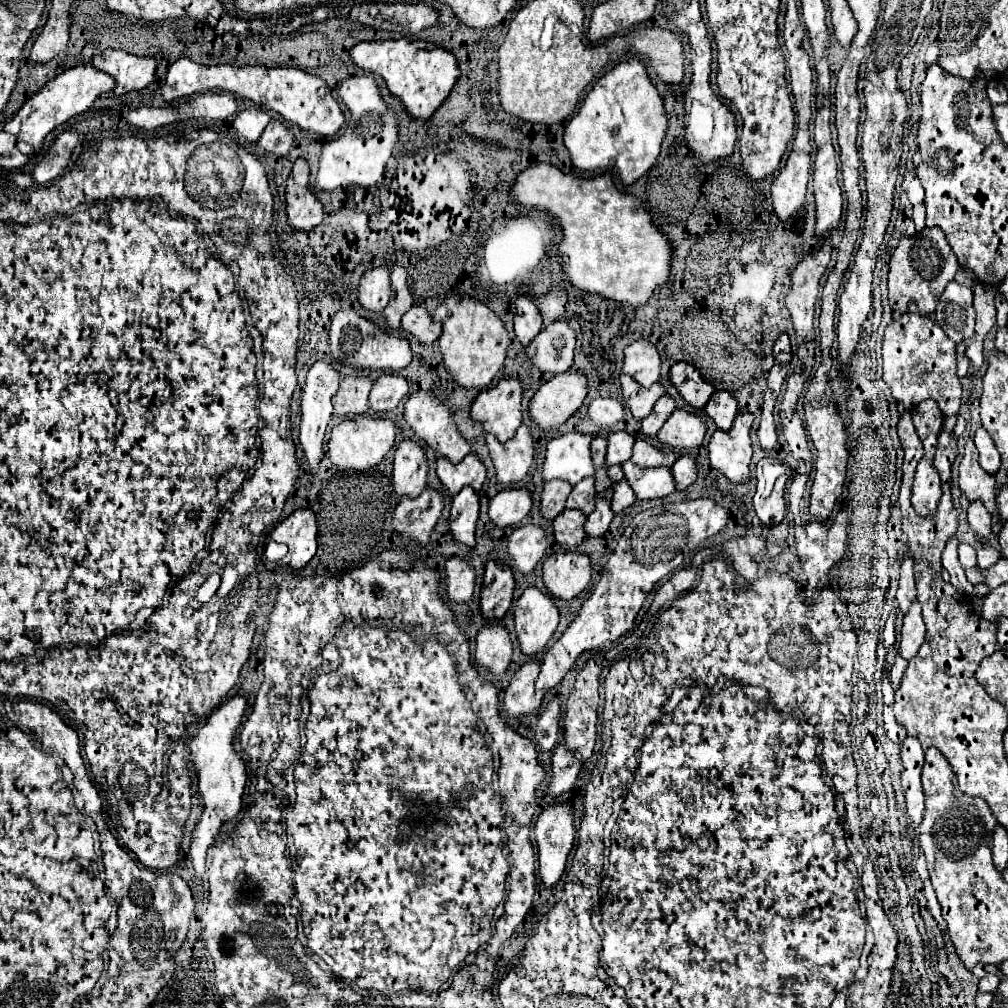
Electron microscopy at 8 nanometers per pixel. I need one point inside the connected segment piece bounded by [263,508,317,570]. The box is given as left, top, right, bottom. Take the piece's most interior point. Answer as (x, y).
(298, 532)

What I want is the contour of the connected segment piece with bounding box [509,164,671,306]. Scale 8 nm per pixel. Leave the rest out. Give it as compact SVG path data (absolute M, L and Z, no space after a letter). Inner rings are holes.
M535 164L511 182L509 200L523 208L547 210L559 222L563 230L559 242L561 268L573 286L615 302L641 306L653 288L667 280L671 262L667 238L655 228L651 214L635 196L615 188L609 172L581 178L563 174L551 164ZM647 260L661 262L661 266L647 266Z

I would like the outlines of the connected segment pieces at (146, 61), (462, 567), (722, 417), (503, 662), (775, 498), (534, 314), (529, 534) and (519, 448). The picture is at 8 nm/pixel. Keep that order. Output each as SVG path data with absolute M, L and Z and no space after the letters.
M101 50L91 60L93 68L103 70L115 78L115 88L111 96L121 96L131 90L145 88L155 74L155 58L137 58L123 50Z
M451 558L445 564L445 592L449 600L457 604L469 602L473 594L473 582L475 582L475 572L473 568L461 560L461 558Z
M715 392L709 398L705 412L709 418L713 418L719 430L729 430L737 414L737 400L729 392Z
M485 626L475 640L475 662L493 676L503 676L511 662L511 638L503 626Z
M777 478L773 490L769 496L763 496L763 492L755 492L753 496L753 506L755 512L761 520L763 526L771 526L771 524L779 524L785 516L785 498L783 498L783 488L785 488L785 478Z
M521 296L517 300L517 306L515 306L515 336L517 340L523 344L523 346L529 346L529 342L533 342L533 338L541 332L543 328L543 322L541 322L541 314L537 310L537 306Z
M527 524L513 530L507 538L507 554L511 558L513 570L521 572L523 576L529 574L545 554L547 546L549 542L539 526Z
M525 424L509 442L501 444L493 434L487 434L485 444L495 466L497 482L511 486L525 478L529 466L533 464L533 438Z

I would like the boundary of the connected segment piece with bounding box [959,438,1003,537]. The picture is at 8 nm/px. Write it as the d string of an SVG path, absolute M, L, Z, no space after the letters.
M969 438L965 444L965 454L959 466L959 488L967 500L980 500L991 512L993 518L993 533L999 537L1003 524L995 508L995 478L993 474L985 472L977 462L977 448L975 442Z

